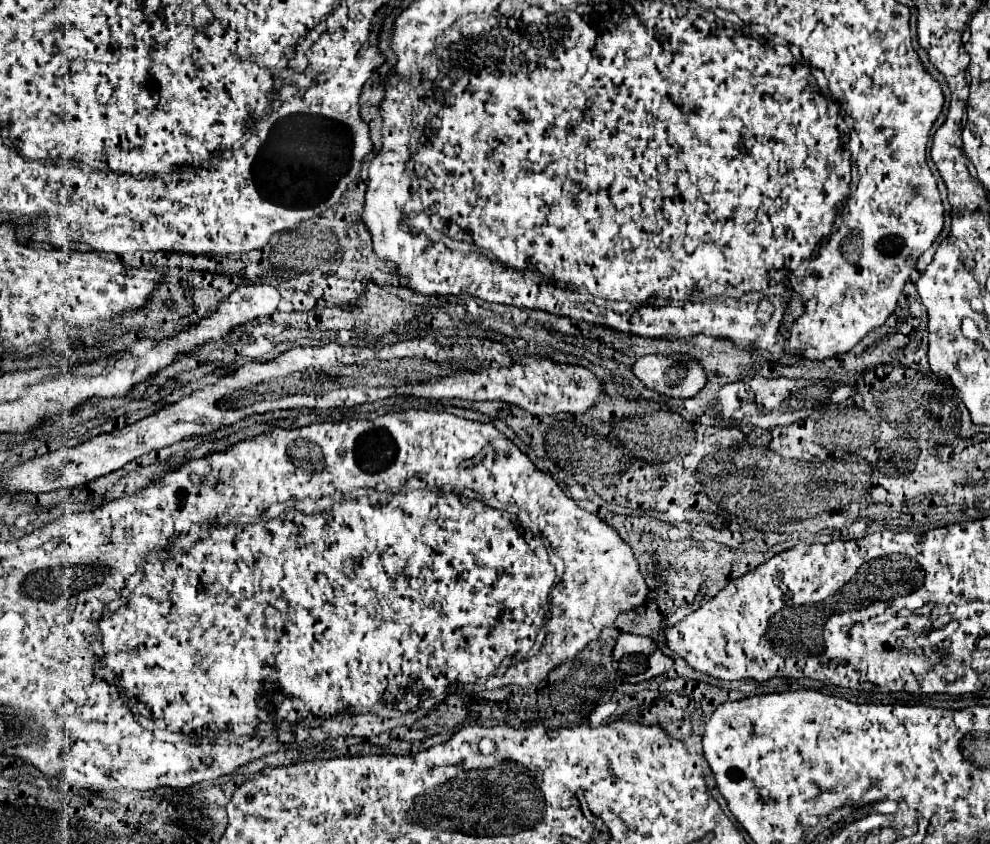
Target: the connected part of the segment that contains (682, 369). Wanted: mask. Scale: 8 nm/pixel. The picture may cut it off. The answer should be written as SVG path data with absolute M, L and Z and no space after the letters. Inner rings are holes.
M649 354L639 358L631 372L651 390L669 398L693 398L707 382L703 368L689 356Z

